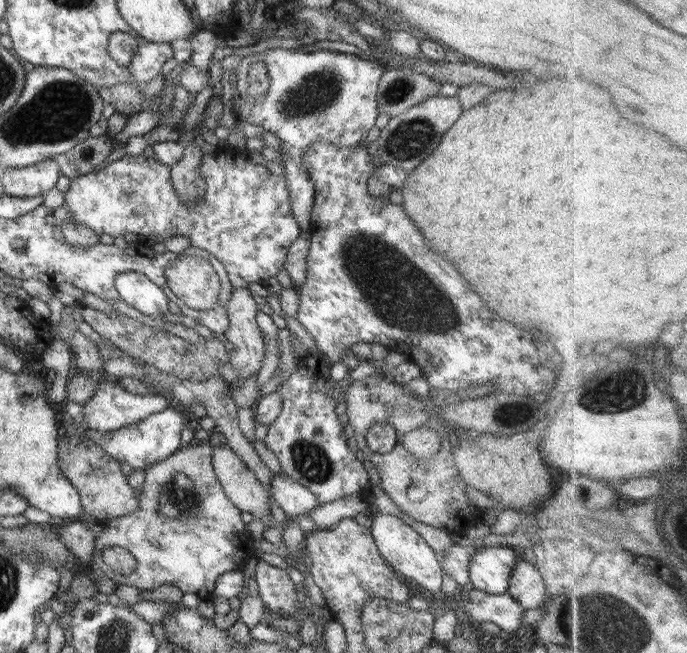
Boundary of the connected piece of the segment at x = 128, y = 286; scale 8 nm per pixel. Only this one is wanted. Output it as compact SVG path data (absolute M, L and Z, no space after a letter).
M117 274L115 287L122 301L144 315L156 319L156 316L164 316L169 312L170 299L167 294L144 274Z

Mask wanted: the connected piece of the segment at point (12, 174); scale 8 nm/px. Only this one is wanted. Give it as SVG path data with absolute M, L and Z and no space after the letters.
M46 159L24 168L1 171L4 192L16 198L46 195L60 178L61 170L54 159Z

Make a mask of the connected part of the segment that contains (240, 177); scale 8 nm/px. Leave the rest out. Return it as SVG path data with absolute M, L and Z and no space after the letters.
M216 149L213 155L203 154L199 171L207 181L205 193L197 205L184 204L171 183L171 167L146 155L125 155L108 163L100 171L92 170L71 179L65 192L65 203L70 206L70 223L89 226L99 235L119 237L124 234L137 234L166 240L173 236L185 236L191 246L213 254L224 266L234 288L248 287L252 282L266 284L269 278L276 277L284 270L289 246L300 236L302 229L290 206L287 182L283 176L268 170L265 165L257 165L234 150Z

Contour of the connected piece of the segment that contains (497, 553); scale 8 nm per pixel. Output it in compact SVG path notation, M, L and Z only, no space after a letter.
M493 544L478 546L478 550L469 557L469 581L474 588L493 595L507 592L509 576L520 557L517 549Z

